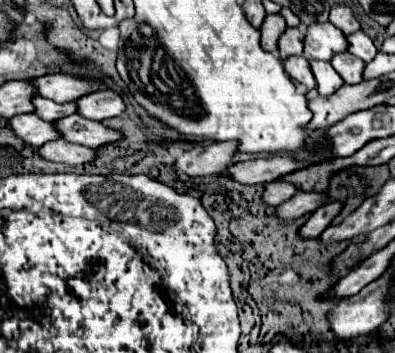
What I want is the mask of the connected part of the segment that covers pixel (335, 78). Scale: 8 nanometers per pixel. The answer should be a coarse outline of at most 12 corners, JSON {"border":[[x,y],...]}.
{"border":[[313,62],[311,70],[321,96],[333,96],[345,82],[329,62]]}

